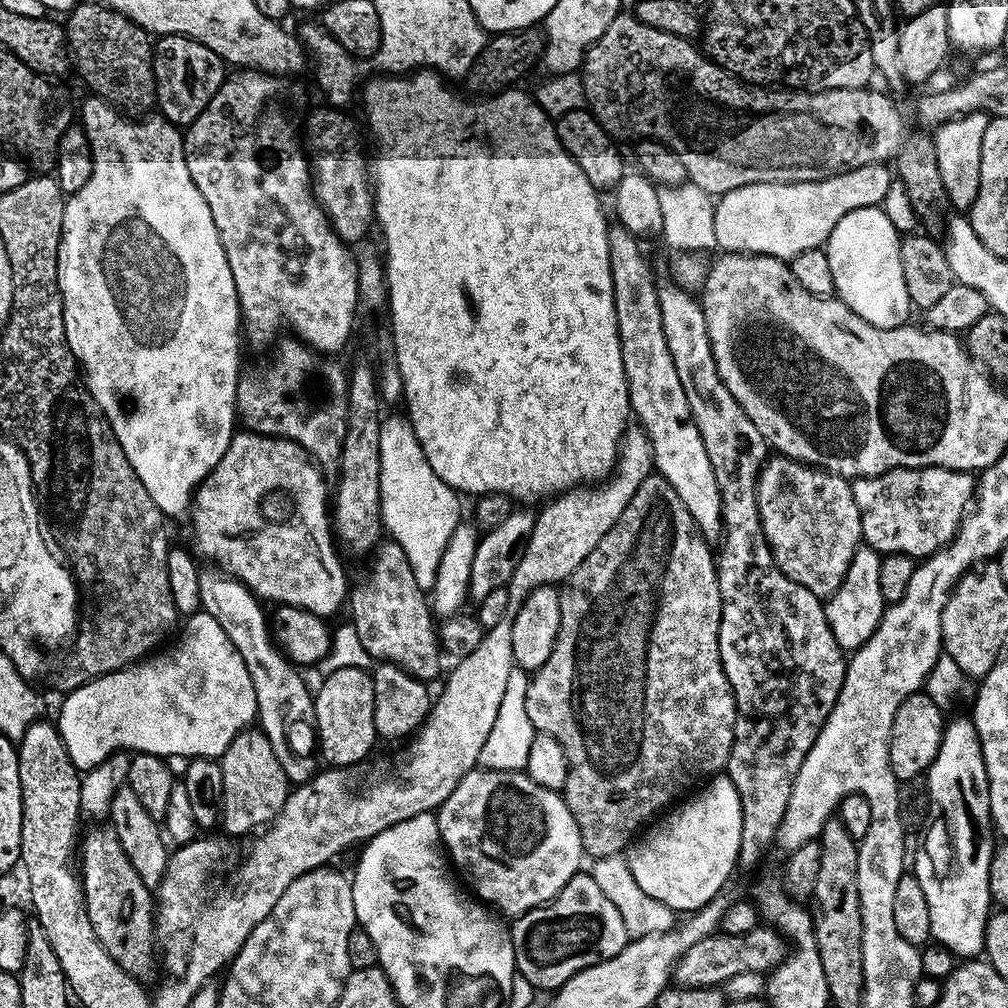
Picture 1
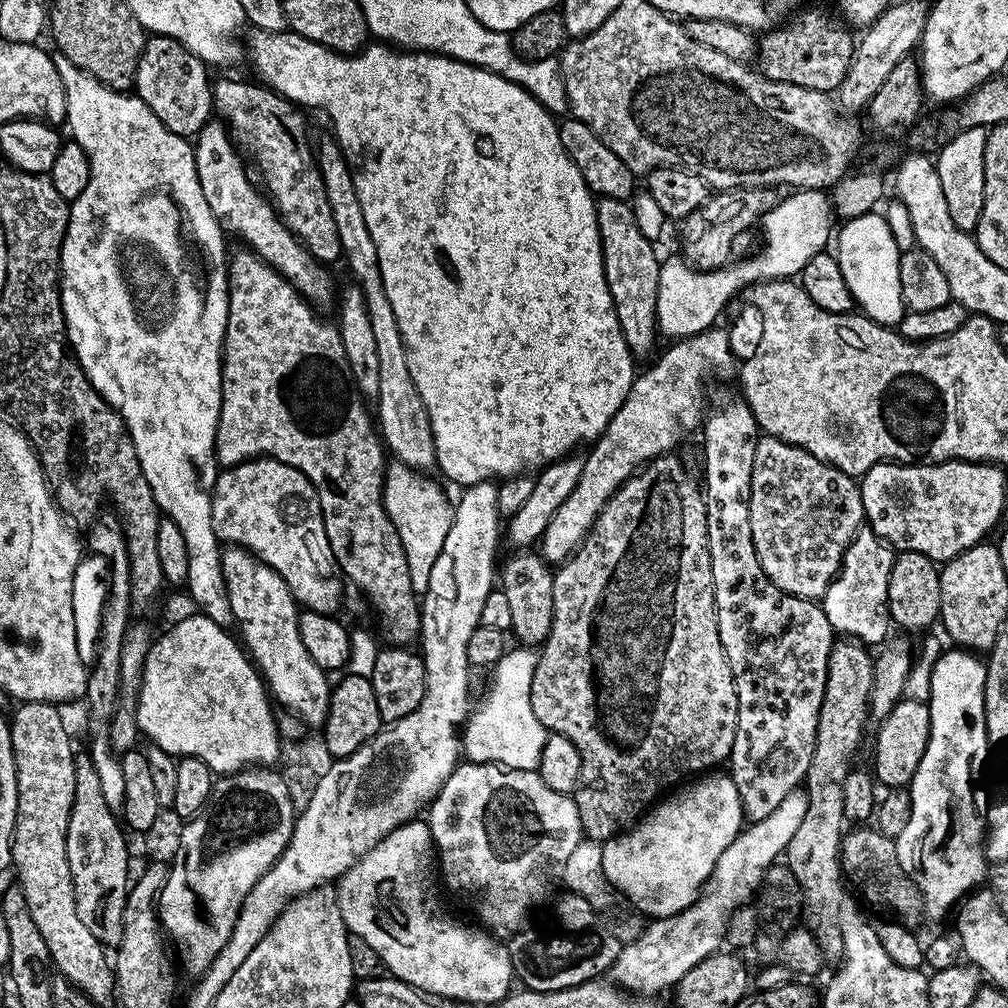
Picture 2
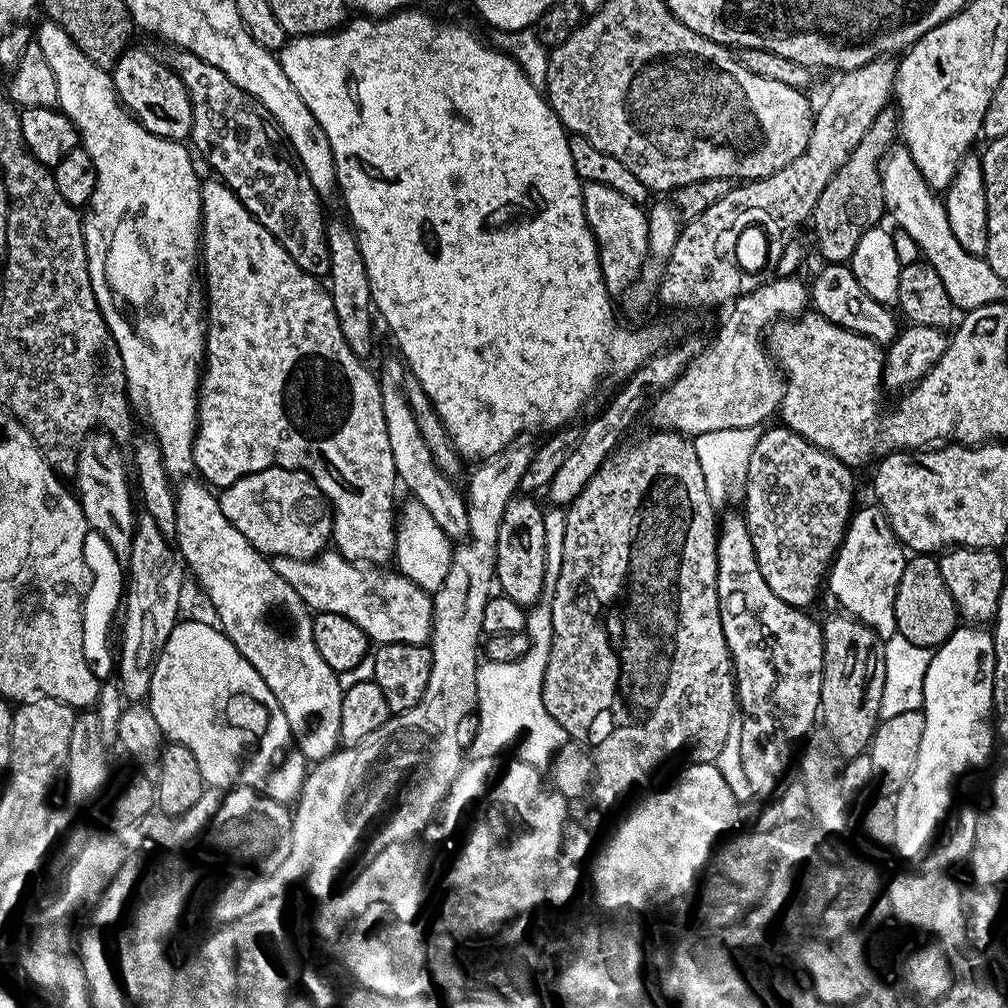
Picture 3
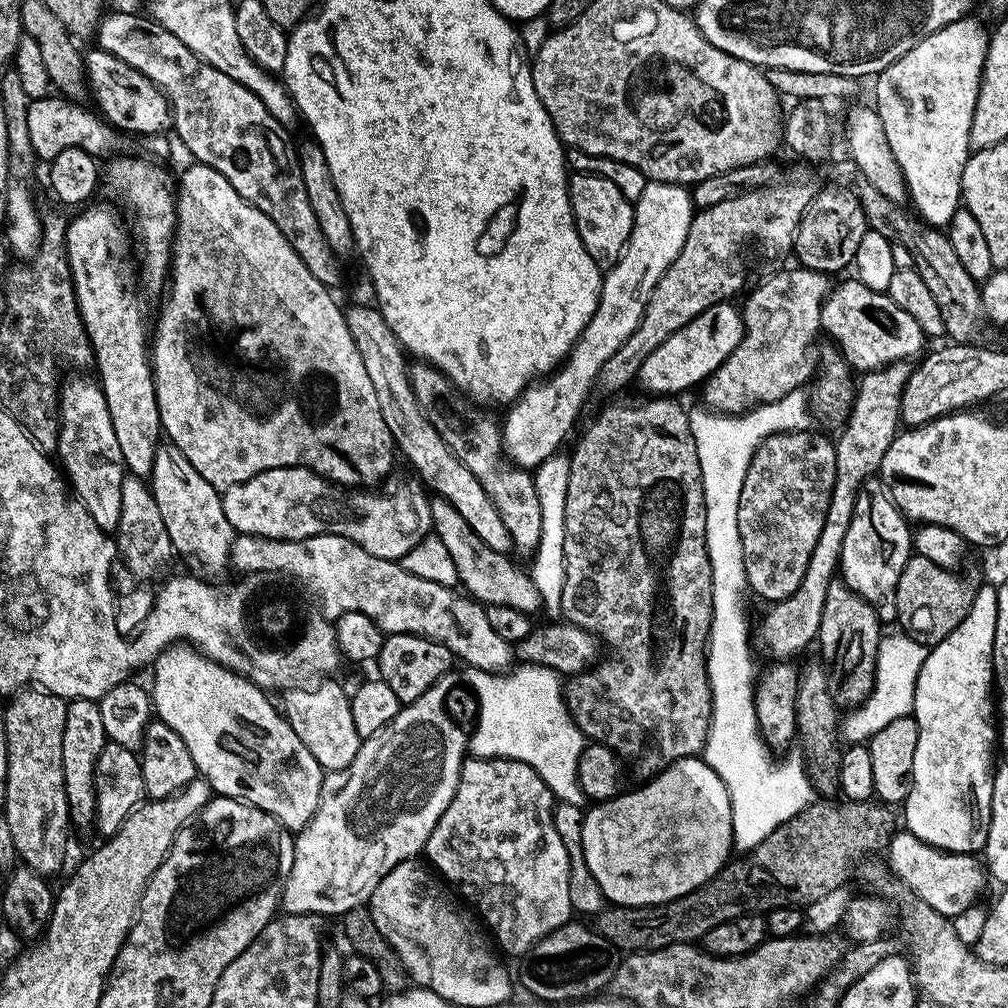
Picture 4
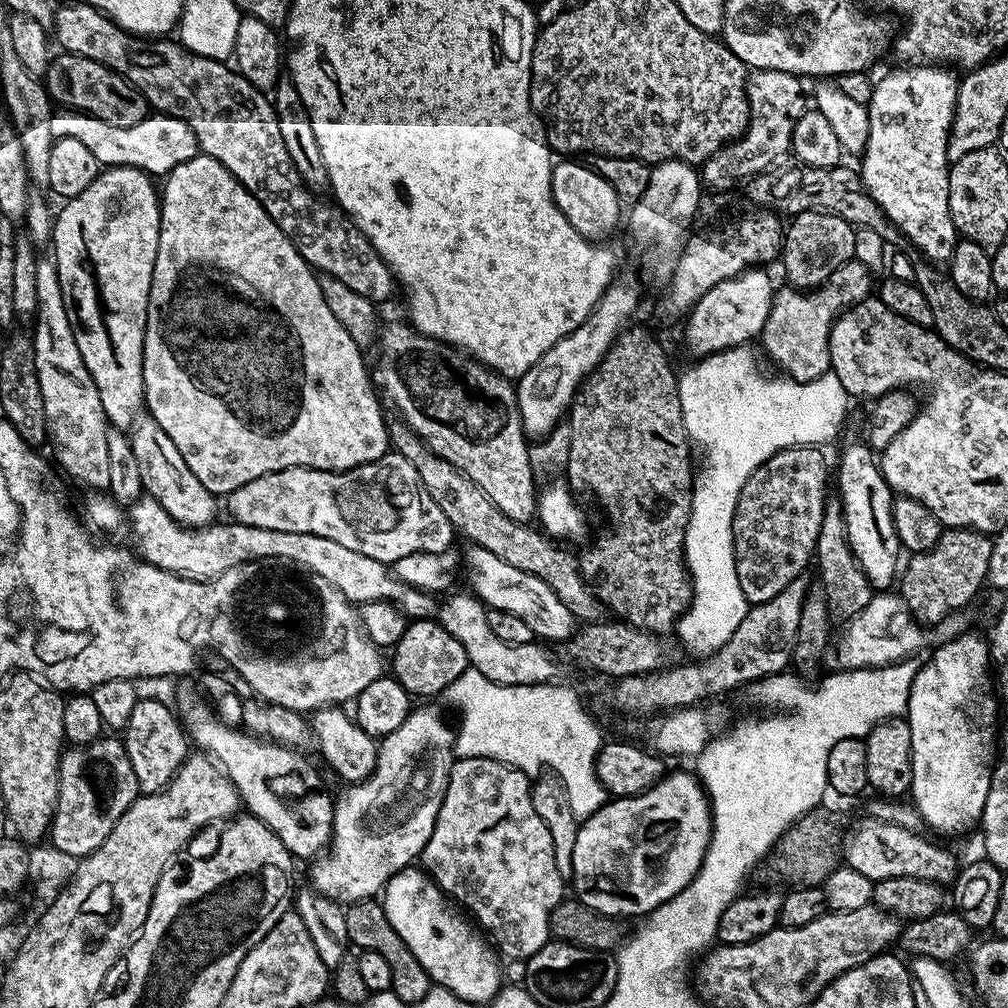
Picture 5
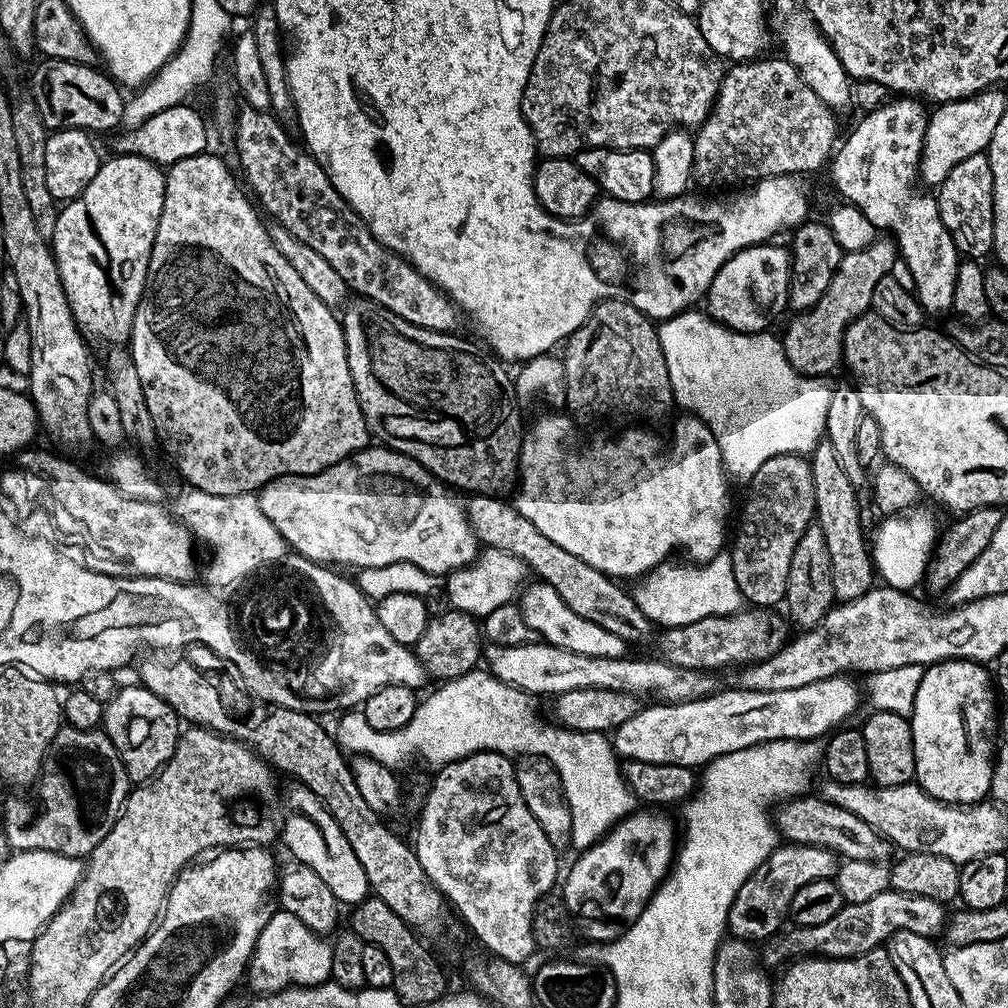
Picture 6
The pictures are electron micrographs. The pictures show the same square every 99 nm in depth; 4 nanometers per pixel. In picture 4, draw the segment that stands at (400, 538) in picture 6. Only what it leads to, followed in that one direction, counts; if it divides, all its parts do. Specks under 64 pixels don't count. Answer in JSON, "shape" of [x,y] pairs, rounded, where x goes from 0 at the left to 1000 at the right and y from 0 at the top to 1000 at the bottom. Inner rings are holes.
{"shape":[[[269,464],[260,470],[252,470],[252,474],[244,478],[221,485],[218,497],[231,529],[273,536],[317,532],[323,521],[329,522],[332,516],[345,516],[350,512],[353,515],[351,535],[354,540],[367,550],[380,552],[383,549],[386,556],[397,558],[405,547],[411,546],[417,537],[427,532],[429,501],[426,489],[416,475],[408,471],[393,471],[386,471],[380,477],[381,488],[357,486],[350,489],[349,504],[334,481],[307,464]]]}

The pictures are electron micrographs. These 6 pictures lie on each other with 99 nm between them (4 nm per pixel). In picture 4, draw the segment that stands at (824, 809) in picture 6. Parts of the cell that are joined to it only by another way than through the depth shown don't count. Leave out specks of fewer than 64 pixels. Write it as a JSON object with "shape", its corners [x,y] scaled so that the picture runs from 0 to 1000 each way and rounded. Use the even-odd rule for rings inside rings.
{"shape":[[[900,823],[886,824],[880,838],[879,860],[894,878],[902,881],[910,893],[919,895],[931,907],[938,910],[954,907],[956,901],[965,900],[976,881],[978,865],[973,854],[963,845],[937,845],[933,841],[915,835],[907,826]]]}

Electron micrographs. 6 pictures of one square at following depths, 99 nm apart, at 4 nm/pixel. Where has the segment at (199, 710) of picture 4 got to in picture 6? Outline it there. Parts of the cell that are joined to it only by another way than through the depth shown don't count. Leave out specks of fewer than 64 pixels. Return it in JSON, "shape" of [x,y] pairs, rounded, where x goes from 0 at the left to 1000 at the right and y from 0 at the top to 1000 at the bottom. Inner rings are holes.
{"shape":[[[295,777],[280,790],[280,833],[290,844],[294,857],[303,857],[331,886],[331,891],[341,899],[352,899],[364,893],[367,888],[363,863],[359,863],[359,855],[355,855],[355,847],[343,835],[343,827],[331,815],[331,812],[323,804],[323,800],[312,789],[303,778]]]}

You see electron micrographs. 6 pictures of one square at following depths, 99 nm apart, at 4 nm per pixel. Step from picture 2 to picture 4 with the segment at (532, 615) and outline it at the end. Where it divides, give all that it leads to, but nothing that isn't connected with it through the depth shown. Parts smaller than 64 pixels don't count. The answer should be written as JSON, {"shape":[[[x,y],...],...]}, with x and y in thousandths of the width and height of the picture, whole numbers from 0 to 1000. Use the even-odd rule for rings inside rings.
{"shape":[[[413,359],[405,366],[405,374],[417,406],[423,411],[427,423],[438,431],[438,438],[478,478],[482,490],[490,498],[499,521],[506,530],[509,545],[514,549],[531,549],[538,532],[538,507],[534,500],[529,469],[512,463],[500,451],[498,425],[487,413],[487,408],[473,403],[459,389],[453,387],[429,361]]]}

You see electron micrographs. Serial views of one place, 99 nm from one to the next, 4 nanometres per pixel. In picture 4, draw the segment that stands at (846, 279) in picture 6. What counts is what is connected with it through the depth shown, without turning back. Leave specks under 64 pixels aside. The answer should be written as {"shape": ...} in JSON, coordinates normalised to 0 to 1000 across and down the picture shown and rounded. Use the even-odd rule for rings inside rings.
{"shape":[[[779,264],[765,274],[757,275],[741,291],[742,299],[736,302],[736,339],[732,339],[728,351],[724,351],[724,355],[720,355],[720,359],[716,359],[710,370],[696,382],[697,400],[705,408],[741,409],[751,401],[763,401],[797,386],[807,376],[810,332],[813,334],[815,329],[813,309],[817,295],[823,289],[821,278],[816,270]]]}

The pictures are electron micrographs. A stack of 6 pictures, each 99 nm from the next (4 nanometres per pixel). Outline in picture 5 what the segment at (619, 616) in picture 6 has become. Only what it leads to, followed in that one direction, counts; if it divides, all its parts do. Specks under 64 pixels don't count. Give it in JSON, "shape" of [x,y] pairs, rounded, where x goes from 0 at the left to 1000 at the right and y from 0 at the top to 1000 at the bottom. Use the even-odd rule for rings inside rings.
{"shape":[[[396,415],[390,417],[391,419],[388,418],[385,421],[385,435],[388,443],[397,448],[399,454],[403,454],[407,458],[407,462],[411,462],[411,466],[415,466],[415,474],[419,474],[419,482],[423,482],[423,490],[427,490],[427,494],[431,494],[431,498],[435,498],[438,510],[442,510],[442,514],[455,531],[457,528],[462,535],[468,536],[464,538],[471,543],[486,546],[486,550],[490,550],[490,554],[498,554],[498,558],[506,558],[506,562],[511,562],[513,565],[518,565],[522,569],[530,569],[530,573],[538,573],[538,577],[542,577],[542,581],[546,581],[546,585],[550,585],[550,589],[554,589],[554,593],[558,593],[558,601],[562,601],[562,605],[565,605],[565,609],[571,612],[572,616],[595,617],[600,614],[601,601],[589,590],[586,581],[577,573],[575,558],[570,551],[566,552],[562,545],[555,544],[555,542],[560,542],[542,531],[535,523],[528,520],[515,520],[510,518],[510,514],[502,514],[502,510],[498,510],[498,506],[494,506],[490,502],[490,498],[486,498],[486,494],[482,494],[482,490],[478,490],[476,483],[461,468],[455,468],[440,454],[435,454],[435,450],[427,447],[417,438],[415,430],[400,417]]]}

